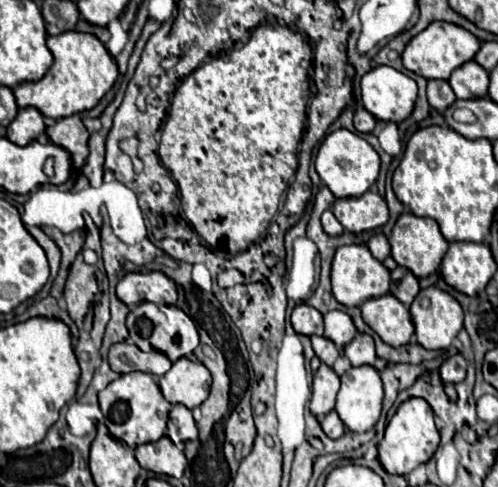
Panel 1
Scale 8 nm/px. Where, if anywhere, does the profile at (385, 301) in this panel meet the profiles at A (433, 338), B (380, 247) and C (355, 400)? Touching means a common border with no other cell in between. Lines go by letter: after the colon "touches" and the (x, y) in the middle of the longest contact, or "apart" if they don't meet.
A: touches (411, 319)
B: apart
C: apart

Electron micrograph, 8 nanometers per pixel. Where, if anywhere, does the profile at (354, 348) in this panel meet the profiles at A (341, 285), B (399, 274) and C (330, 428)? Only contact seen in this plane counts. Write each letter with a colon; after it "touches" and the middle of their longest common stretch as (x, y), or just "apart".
A: apart
B: apart
C: apart

